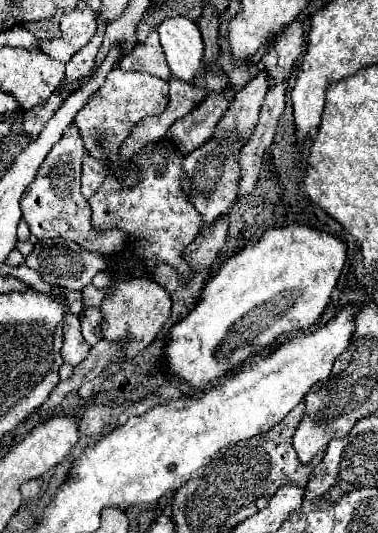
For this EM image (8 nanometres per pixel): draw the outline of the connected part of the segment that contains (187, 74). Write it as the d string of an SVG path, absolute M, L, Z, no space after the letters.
M173 16L163 20L157 32L171 74L185 82L193 82L193 76L203 66L203 40L197 24L185 16Z

